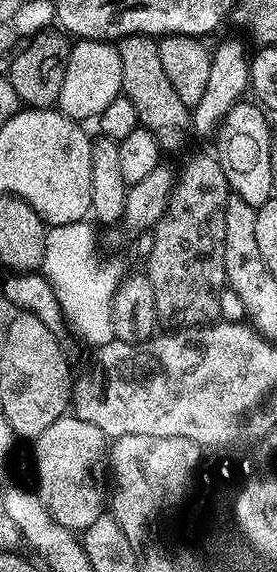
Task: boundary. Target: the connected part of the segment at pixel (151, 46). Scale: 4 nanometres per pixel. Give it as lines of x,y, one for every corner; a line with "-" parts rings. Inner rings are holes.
130,34
118,39
117,45
121,56
122,97
133,100
140,126
154,130
160,147
179,145
183,140
183,129
186,131
191,125
191,110
177,97
169,76
165,76
158,41
150,34

